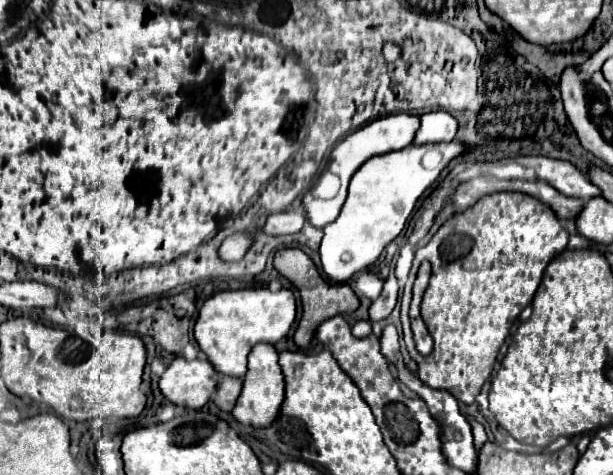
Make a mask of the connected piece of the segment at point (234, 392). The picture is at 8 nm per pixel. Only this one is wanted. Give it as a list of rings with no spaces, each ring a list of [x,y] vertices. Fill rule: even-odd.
[[[222,376],[220,382],[218,382],[216,396],[214,396],[216,406],[224,412],[232,412],[232,408],[236,406],[236,400],[240,396],[240,390],[242,390],[242,380],[240,378]]]

